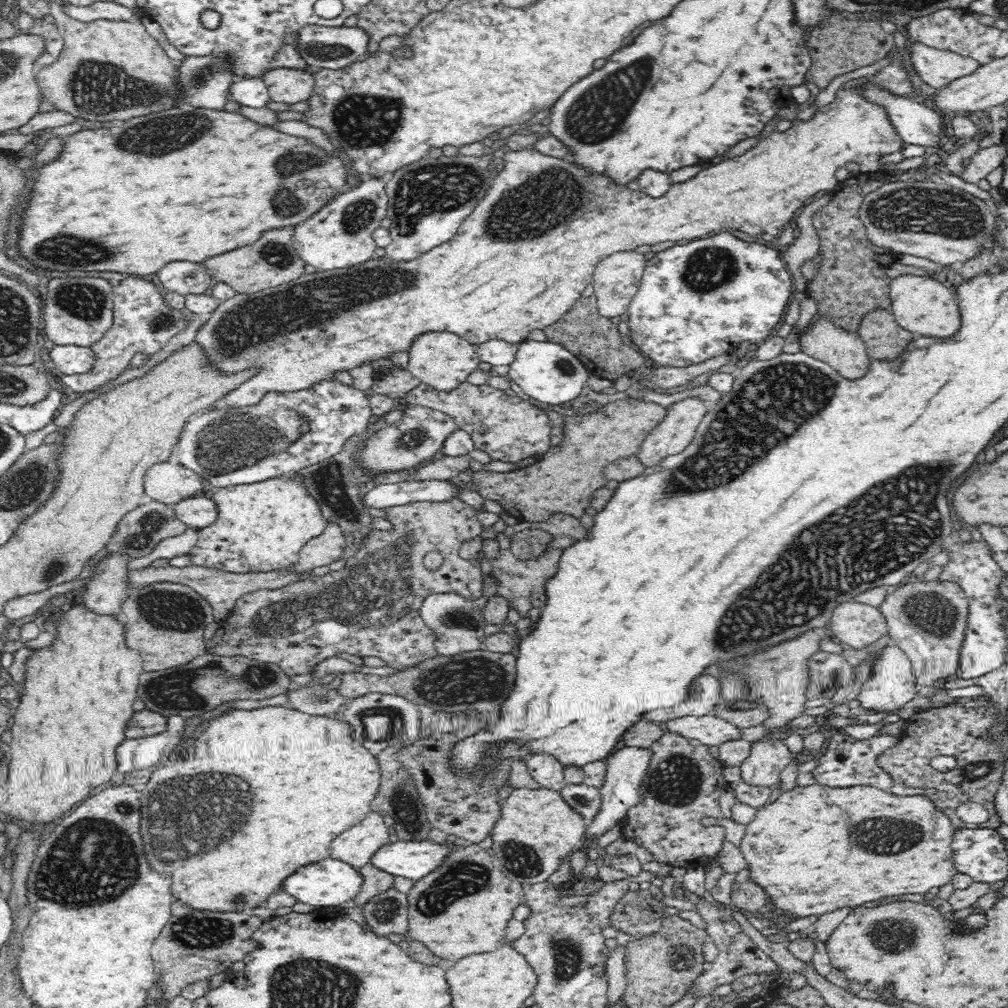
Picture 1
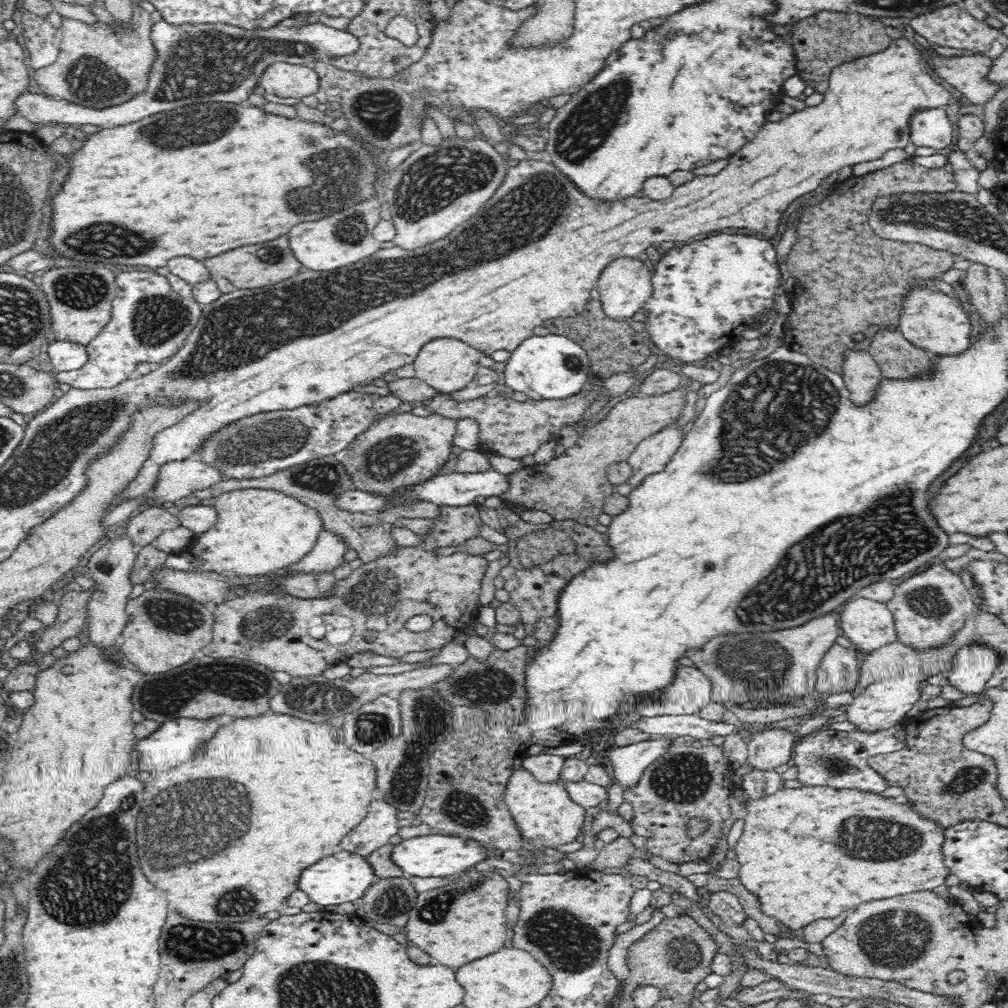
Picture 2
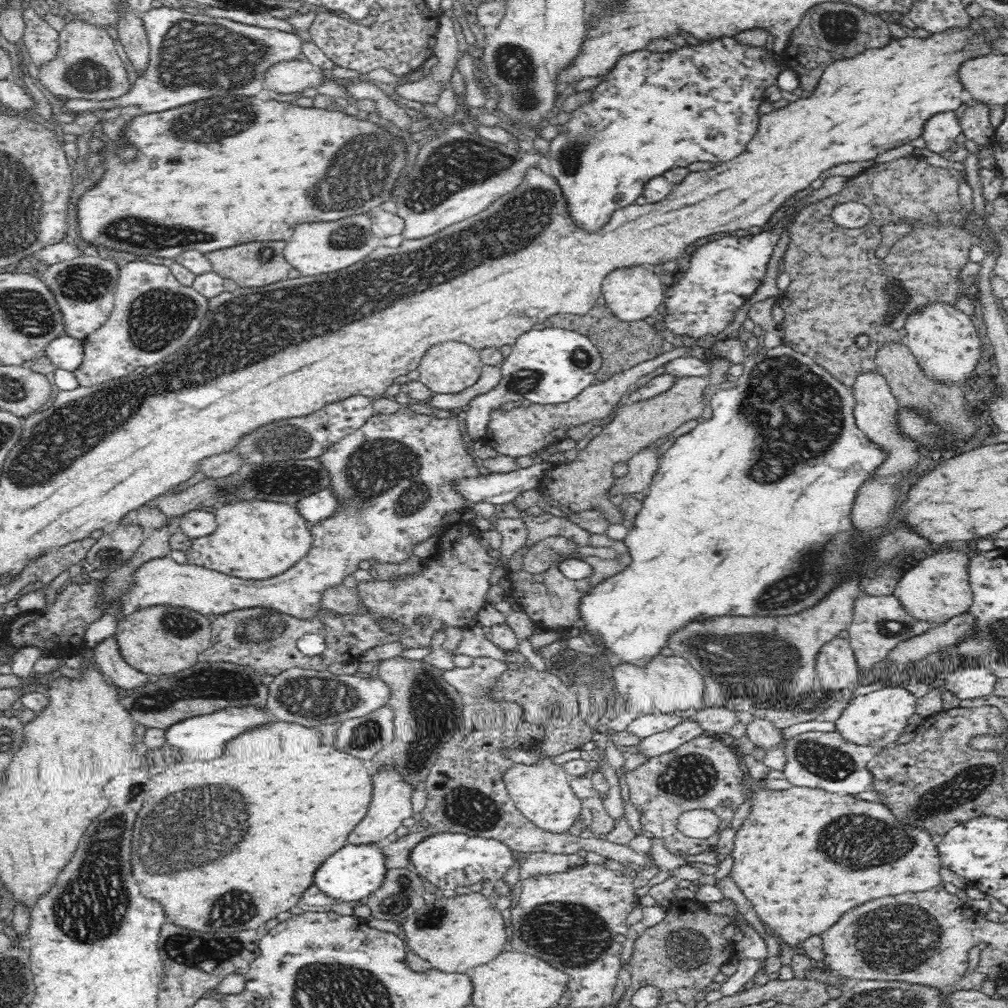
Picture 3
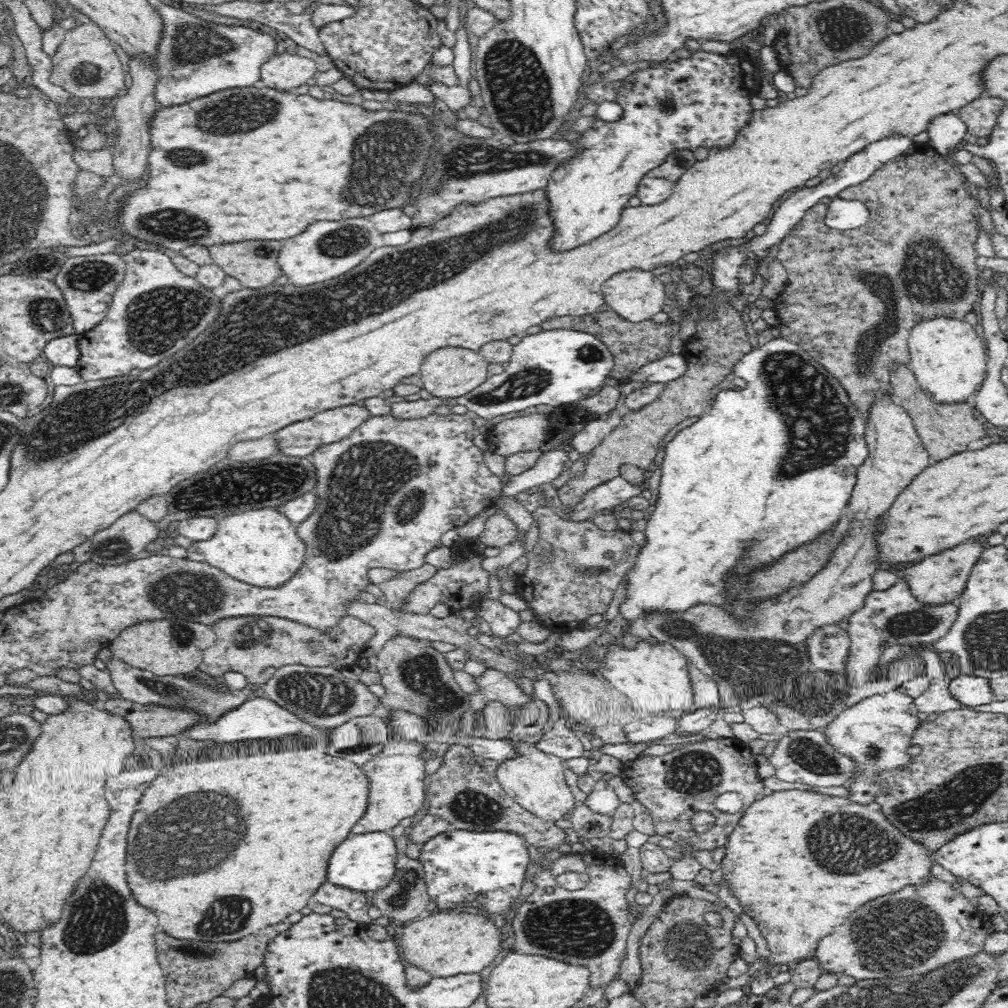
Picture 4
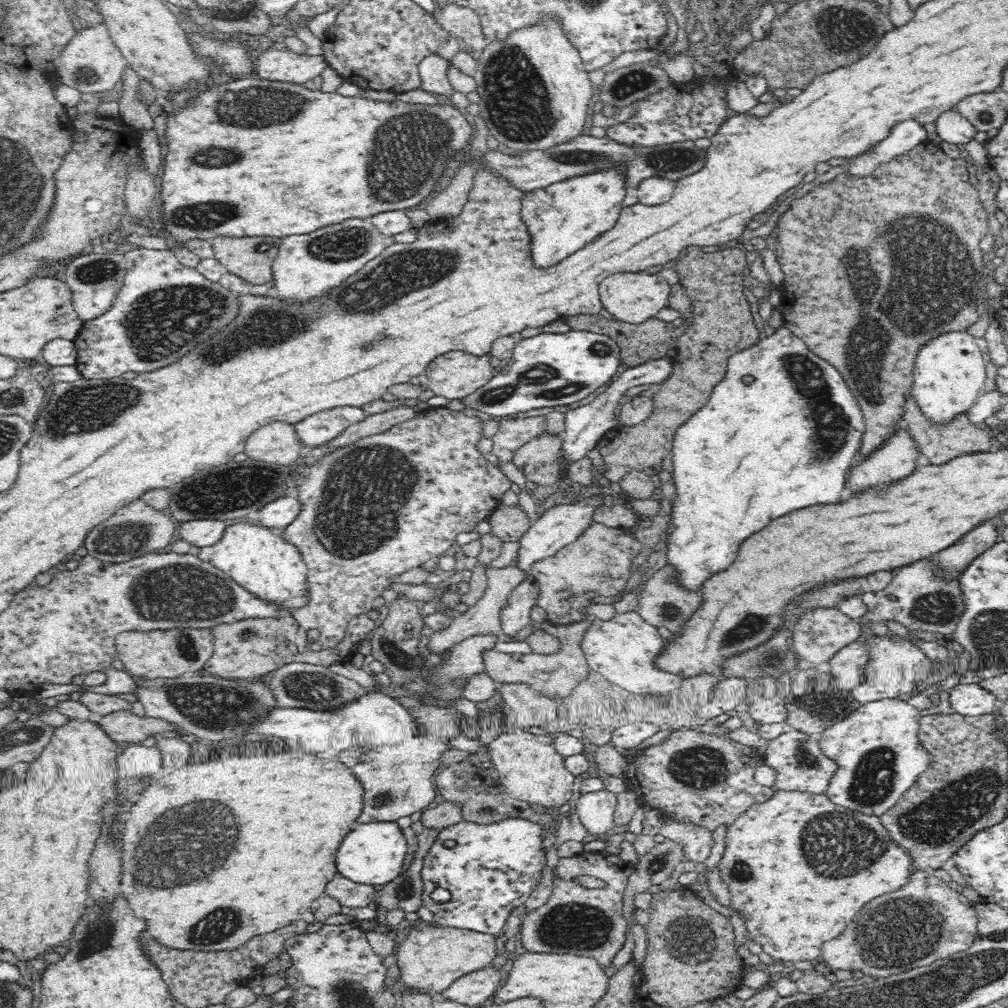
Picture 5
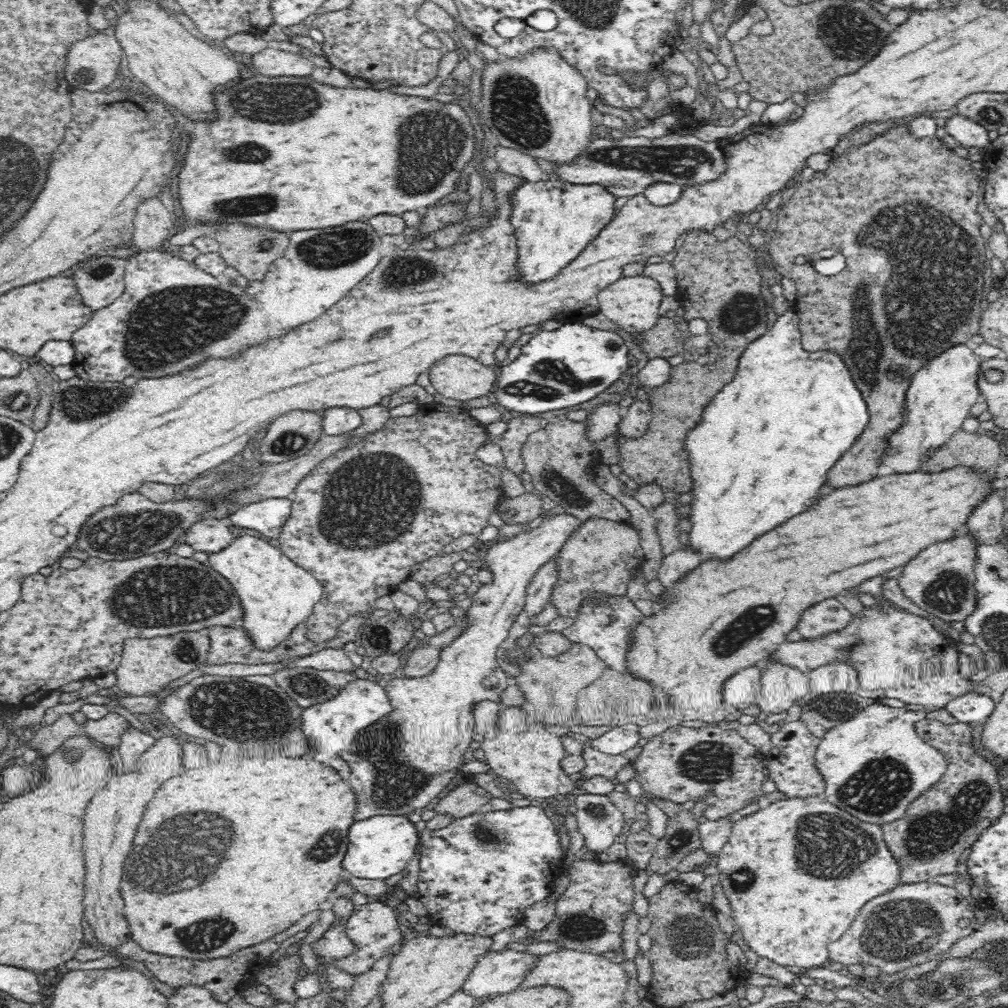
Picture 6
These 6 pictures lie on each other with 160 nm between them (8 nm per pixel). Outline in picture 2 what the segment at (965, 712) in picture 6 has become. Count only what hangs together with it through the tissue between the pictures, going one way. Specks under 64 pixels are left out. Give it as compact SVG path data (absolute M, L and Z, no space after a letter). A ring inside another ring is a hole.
M962 646L955 654L948 682L966 695L986 693L986 684L997 669L999 652L987 646Z

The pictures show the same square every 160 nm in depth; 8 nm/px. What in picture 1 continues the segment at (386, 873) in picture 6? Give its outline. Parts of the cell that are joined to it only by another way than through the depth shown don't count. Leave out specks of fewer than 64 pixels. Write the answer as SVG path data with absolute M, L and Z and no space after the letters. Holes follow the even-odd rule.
M330 856L296 870L295 874L284 880L283 888L304 904L310 904L318 908L335 907L342 904L342 902L356 898L360 888L362 888L362 882L364 882L362 875L350 863Z

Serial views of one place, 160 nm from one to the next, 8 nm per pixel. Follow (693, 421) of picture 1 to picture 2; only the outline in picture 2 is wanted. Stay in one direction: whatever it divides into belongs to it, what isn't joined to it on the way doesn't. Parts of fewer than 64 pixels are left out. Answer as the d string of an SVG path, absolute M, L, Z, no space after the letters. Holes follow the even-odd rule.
M675 423L640 442L626 460L631 466L631 475L627 483L636 488L648 476L664 470L665 464L676 452L684 436L682 427Z

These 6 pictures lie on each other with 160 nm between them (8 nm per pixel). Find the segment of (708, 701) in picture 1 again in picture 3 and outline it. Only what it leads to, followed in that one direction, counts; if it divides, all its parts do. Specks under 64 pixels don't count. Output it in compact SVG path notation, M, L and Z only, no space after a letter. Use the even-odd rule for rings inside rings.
M658 653L654 658L650 658L644 666L637 666L630 662L620 662L612 668L612 684L619 691L626 702L626 710L638 712L638 715L650 714L650 710L662 710L662 712L672 712L672 710L686 710L692 708L694 704L700 702L702 698L702 678L694 670L686 658L680 656L664 656Z

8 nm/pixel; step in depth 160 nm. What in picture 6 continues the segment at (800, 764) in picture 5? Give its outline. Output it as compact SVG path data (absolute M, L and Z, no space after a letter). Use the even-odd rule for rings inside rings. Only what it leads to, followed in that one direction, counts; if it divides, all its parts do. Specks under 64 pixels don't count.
M802 719L782 723L771 734L771 740L772 749L766 754L768 759L766 779L776 786L776 790L782 794L782 798L822 796L825 784L813 761L821 740L810 732L806 723Z

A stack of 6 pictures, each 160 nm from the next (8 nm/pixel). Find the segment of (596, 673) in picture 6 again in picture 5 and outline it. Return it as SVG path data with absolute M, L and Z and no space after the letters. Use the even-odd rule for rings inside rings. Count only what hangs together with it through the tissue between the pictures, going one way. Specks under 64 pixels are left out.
M531 619L528 626L534 629L542 628L542 630L550 632L552 636L556 636L560 640L561 649L554 654L547 655L534 652L525 655L511 655L496 650L488 650L488 652L484 652L488 677L492 678L496 684L526 684L546 698L570 696L572 690L580 682L584 682L590 674L591 669L580 645L583 642L584 632L588 630L590 624L592 622L588 622L588 620L581 620L581 622L568 625L555 625L550 621L541 625Z

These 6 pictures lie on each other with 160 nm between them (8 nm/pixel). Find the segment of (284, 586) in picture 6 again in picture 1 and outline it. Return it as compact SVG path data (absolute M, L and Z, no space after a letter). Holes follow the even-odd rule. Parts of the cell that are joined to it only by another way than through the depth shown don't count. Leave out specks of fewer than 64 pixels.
M293 474L254 484L209 490L208 494L217 506L217 519L210 526L199 529L198 542L188 554L192 565L233 573L247 573L270 572L296 564L304 544L320 536L327 522L315 500L306 492L301 482L292 479L291 475Z

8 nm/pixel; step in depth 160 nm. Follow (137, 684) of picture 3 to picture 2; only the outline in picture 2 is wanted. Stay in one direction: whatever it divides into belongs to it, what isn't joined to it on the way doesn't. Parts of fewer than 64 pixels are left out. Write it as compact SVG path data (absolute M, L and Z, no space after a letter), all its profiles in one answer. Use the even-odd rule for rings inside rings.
M123 535L112 538L109 541L103 541L94 548L92 556L88 558L88 575L98 585L97 594L89 603L89 642L97 646L101 650L101 654L104 654L104 657L106 657L106 661L112 663L112 665L116 665L117 668L128 668L129 666L123 652L120 650L118 638L122 635L128 622L126 606L133 585L129 583L127 576L130 569L134 566L138 549L139 547L136 546L136 543L130 537Z

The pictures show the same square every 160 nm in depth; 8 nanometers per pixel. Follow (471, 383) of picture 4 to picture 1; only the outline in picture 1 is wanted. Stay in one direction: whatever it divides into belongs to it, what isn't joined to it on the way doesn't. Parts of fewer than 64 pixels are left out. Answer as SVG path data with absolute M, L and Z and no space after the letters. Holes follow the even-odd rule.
M430 332L423 334L410 350L409 366L407 370L425 385L440 391L452 391L464 384L472 372L478 370L480 357L478 357L478 345L473 345L456 334L446 332Z

